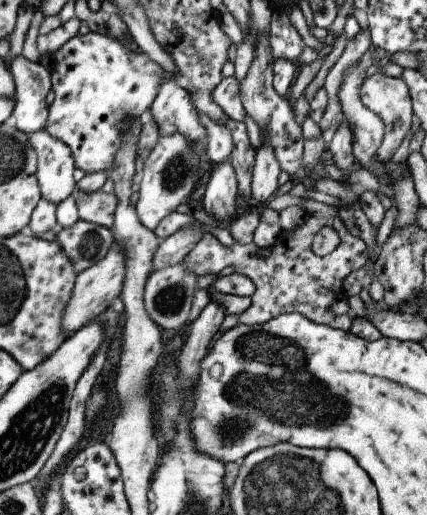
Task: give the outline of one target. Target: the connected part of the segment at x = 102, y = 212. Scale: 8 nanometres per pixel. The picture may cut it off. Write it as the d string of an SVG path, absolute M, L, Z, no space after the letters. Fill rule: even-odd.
M74 189L70 196L74 199L79 218L106 227L114 235L112 219L116 197L113 193L105 193L100 189L94 192L82 192Z

